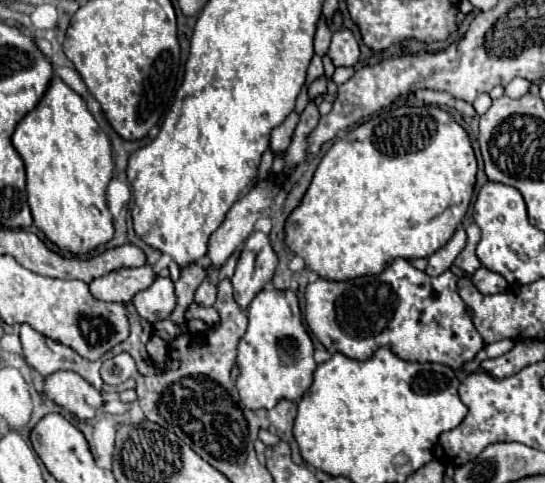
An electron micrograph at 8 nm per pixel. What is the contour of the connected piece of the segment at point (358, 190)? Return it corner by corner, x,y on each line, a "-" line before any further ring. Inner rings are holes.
402,105
392,111
382,111
380,115
372,117
370,121
352,129
344,139
338,139
328,149
328,153
322,157
300,207
294,209
294,213
286,221
286,245
306,261
306,267
310,271
316,271
322,279
330,279
330,281
348,281
348,279
356,279
362,275
382,273
386,269
386,265
390,265
398,257
402,257
402,259
430,257
434,251
438,251
442,245
448,243
448,239
454,235
456,227
464,219
464,215
470,207
470,201
472,201
472,193
474,193
474,185
476,185
476,171
478,171
478,163
476,163
476,155
474,155
470,137
466,133
466,129
456,123
456,119
452,117
450,111
444,111
444,109
432,107
432,105

